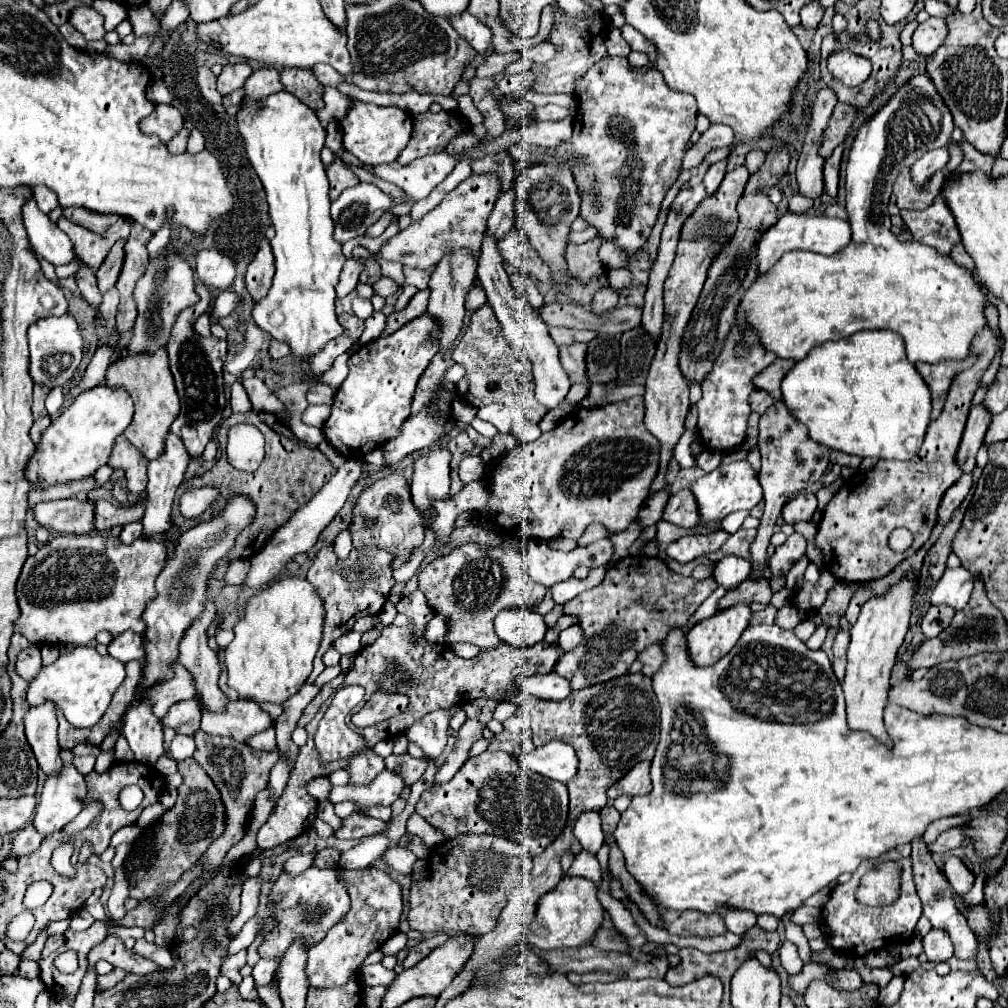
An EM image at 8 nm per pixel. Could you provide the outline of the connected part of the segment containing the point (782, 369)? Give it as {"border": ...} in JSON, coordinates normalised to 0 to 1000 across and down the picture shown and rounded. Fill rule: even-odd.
{"border":[[[771,355],[767,361],[763,361],[759,367],[755,367],[749,375],[747,375],[747,383],[751,387],[759,387],[763,393],[767,393],[767,397],[775,397],[775,377],[779,373],[779,369],[783,369],[783,365],[787,365],[787,357],[775,357]]]}

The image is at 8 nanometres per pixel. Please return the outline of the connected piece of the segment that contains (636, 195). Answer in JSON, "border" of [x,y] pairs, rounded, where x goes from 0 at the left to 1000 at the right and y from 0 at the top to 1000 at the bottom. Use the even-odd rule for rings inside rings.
{"border":[[[602,56],[596,60],[596,63],[590,63],[576,77],[570,93],[574,97],[574,105],[568,117],[568,135],[563,139],[563,143],[555,143],[541,151],[529,150],[520,158],[524,164],[528,164],[533,163],[540,153],[557,159],[572,157],[568,163],[568,177],[576,194],[576,216],[580,216],[584,224],[592,226],[596,240],[608,240],[612,246],[630,256],[646,232],[662,188],[674,175],[680,145],[689,129],[691,101],[682,91],[666,89],[652,67],[644,67],[640,73],[630,73],[626,71],[622,58],[612,56]]]}

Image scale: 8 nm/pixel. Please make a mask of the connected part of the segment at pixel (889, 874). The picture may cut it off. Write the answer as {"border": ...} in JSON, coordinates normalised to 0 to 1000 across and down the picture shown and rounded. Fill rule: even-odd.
{"border":[[[874,855],[862,863],[848,885],[852,897],[858,899],[880,899],[892,891],[894,883],[894,857]]]}

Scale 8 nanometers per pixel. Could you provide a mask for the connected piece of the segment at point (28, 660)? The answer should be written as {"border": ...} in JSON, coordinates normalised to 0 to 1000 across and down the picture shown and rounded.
{"border":[[[33,639],[33,641],[19,647],[15,665],[25,675],[31,675],[33,671],[37,671],[37,663],[41,663],[41,645],[37,639]]]}

